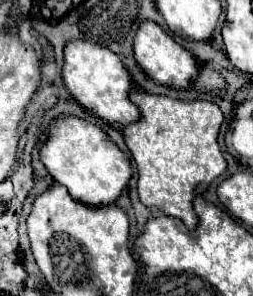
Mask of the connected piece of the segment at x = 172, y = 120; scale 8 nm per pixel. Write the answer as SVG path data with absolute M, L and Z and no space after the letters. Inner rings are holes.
M141 89L131 91L129 99L139 107L141 117L123 127L123 139L137 163L141 203L181 219L187 229L195 229L197 215L191 203L193 197L201 195L227 169L217 143L223 123L221 109L211 101L181 101L167 95L151 95Z

